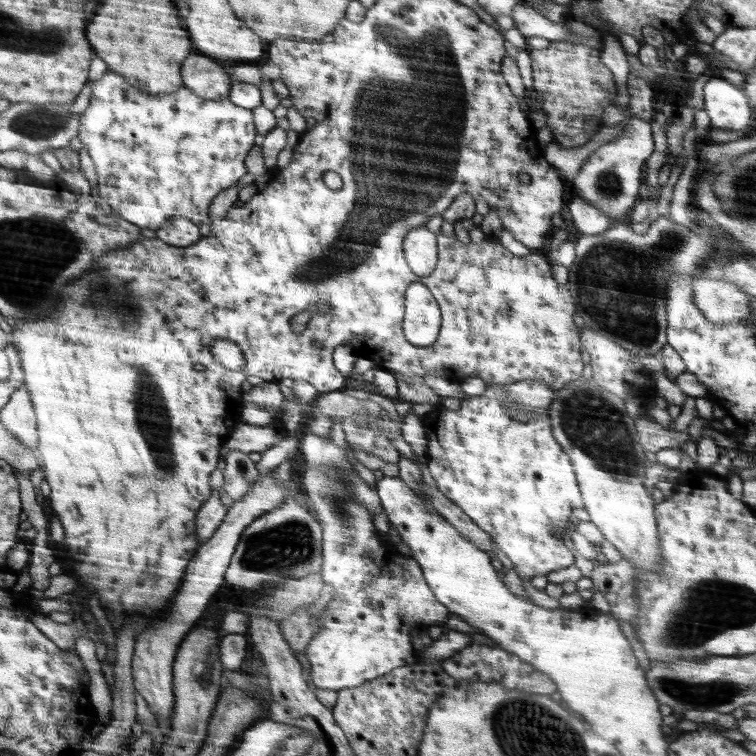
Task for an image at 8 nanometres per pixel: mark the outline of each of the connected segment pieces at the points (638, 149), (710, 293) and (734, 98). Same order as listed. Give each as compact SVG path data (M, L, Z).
M632 114L618 133L618 138L600 146L588 156L579 174L572 179L573 185L584 200L588 200L592 206L597 206L602 213L610 215L616 222L622 222L622 216L626 216L630 208L636 204L642 164L652 152L654 139L650 124L648 121L638 120L638 117Z
M699 276L692 287L694 302L708 321L716 324L751 319L753 296L738 284Z
M710 78L706 80L702 94L703 109L712 126L728 130L750 128L754 110L740 86L722 78Z

